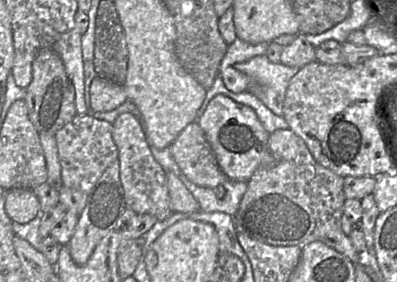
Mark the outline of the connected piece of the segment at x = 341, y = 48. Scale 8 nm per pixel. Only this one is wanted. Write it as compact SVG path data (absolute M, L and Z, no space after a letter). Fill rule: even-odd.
M327 40L316 48L315 60L335 65L357 65L379 54L376 47L368 44Z

